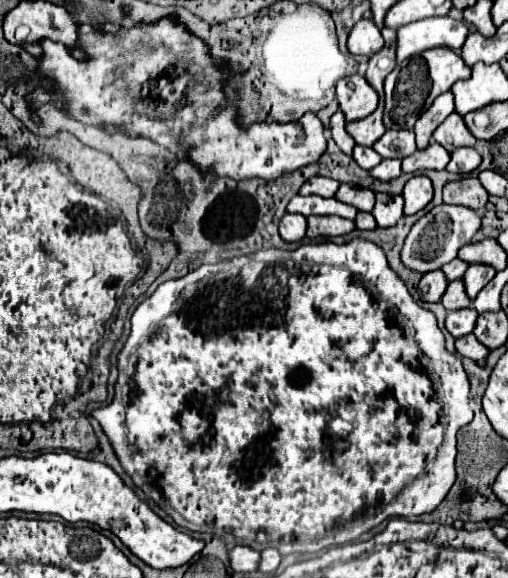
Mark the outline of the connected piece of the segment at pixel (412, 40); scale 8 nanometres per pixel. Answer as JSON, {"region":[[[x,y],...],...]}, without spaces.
{"region":[[[448,16],[412,22],[398,32],[398,62],[438,46],[460,50],[466,36],[466,24]]]}

